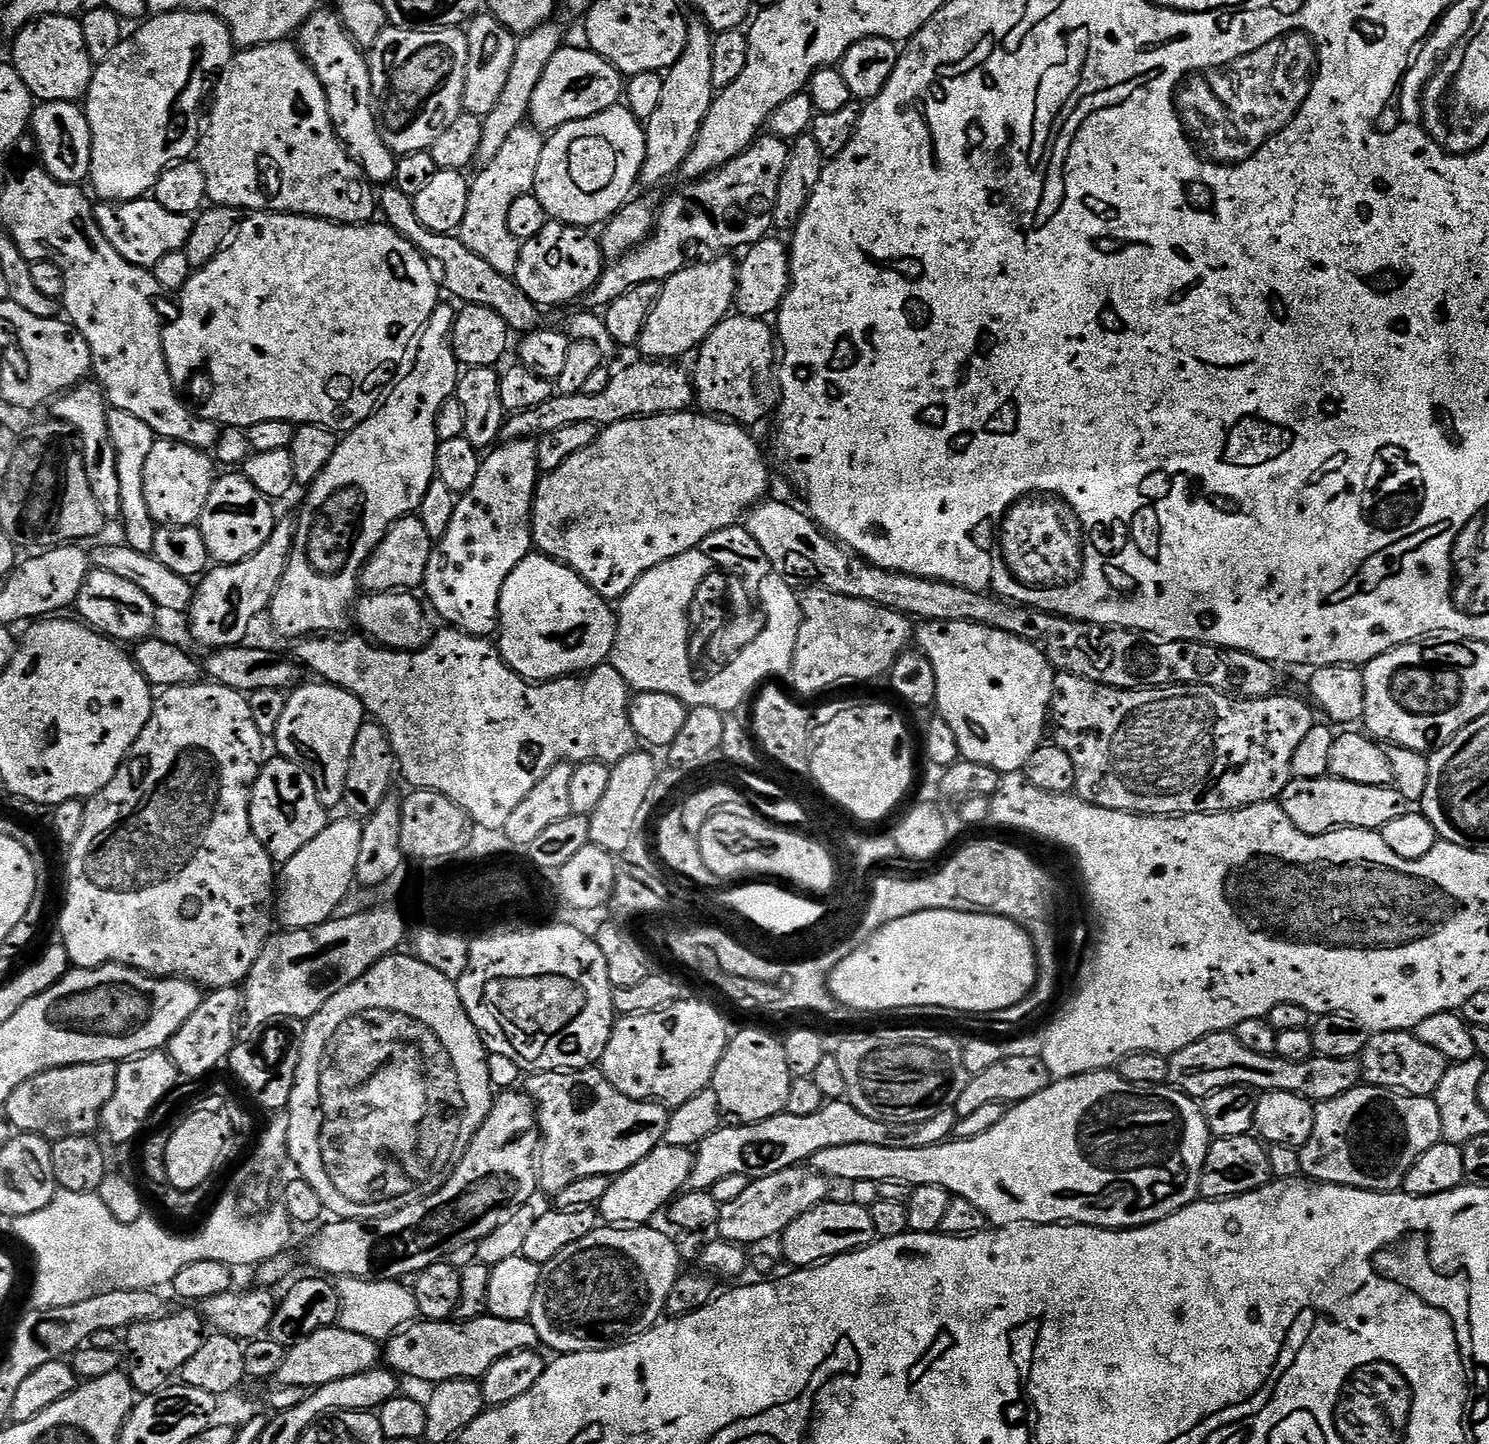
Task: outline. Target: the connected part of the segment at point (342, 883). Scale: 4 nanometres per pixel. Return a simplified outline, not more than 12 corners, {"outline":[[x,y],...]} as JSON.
{"outline":[[333,819],[278,872],[285,929],[333,919],[363,823]]}

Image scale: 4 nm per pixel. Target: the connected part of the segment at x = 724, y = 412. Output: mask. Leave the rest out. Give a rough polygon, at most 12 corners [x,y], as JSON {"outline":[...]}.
{"outline":[[730,314],[695,353],[699,411],[753,426],[778,408],[778,337]]}

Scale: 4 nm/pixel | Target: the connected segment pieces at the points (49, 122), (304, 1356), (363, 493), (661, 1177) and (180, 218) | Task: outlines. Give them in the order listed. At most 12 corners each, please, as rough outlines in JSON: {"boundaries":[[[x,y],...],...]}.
{"boundaries":[[[70,100],[37,103],[30,132],[58,182],[89,179],[88,113]],[[339,1326],[287,1349],[275,1379],[315,1390],[377,1367],[375,1340]],[[437,304],[295,517],[270,609],[340,634],[360,571],[437,479],[462,371]],[[660,1143],[613,1179],[598,1216],[644,1226],[685,1191],[691,1148]],[[155,198],[100,202],[110,246],[151,269],[190,238],[193,217]]]}

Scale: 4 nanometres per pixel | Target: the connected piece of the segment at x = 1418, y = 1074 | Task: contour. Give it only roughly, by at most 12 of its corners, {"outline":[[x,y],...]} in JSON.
{"outline":[[1411,1031],[1369,1035],[1365,1085],[1432,1096],[1450,1061]]}

